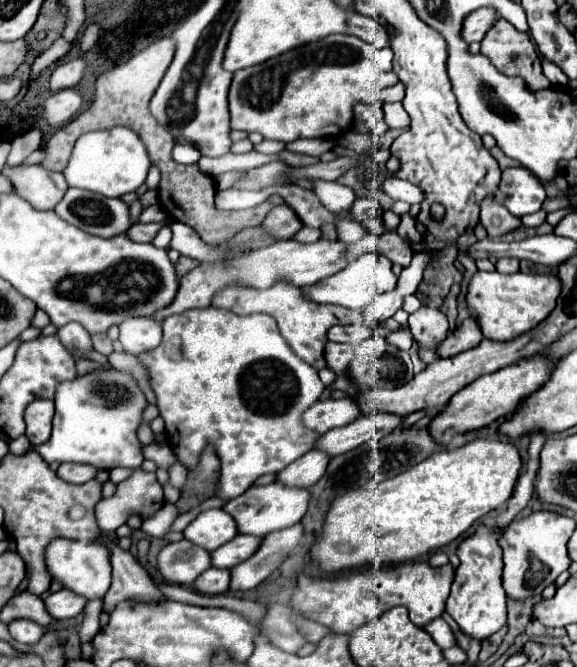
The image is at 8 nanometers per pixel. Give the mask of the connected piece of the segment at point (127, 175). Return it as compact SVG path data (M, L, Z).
M113 127L107 131L93 131L81 135L75 143L69 165L63 169L63 175L69 187L87 189L107 197L121 197L143 185L149 167L151 159L147 155L145 143L141 143L141 137L127 127Z

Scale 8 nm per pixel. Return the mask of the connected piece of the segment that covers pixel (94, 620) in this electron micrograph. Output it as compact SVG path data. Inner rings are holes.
M95 599L95 601L89 601L83 609L83 623L79 627L79 639L81 643L87 643L95 637L95 633L101 629L99 627L99 613L101 613L101 607L103 607L103 599Z

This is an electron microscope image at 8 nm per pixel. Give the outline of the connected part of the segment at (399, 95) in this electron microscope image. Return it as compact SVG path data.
M397 83L397 85L393 85L393 87L387 87L387 89L383 89L383 91L379 93L381 103L395 103L395 101L401 101L403 97L405 97L405 87L403 87L403 83Z

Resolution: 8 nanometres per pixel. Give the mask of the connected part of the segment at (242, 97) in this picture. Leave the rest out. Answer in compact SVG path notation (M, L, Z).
M329 35L323 41L287 51L257 67L241 69L233 75L233 83L229 89L231 127L247 133L257 131L265 139L275 139L283 143L291 143L295 139L309 139L309 137L343 135L345 131L351 129L353 107L357 103L369 103L369 105L377 103L373 57L375 57L375 47L365 43L363 39L351 35Z

